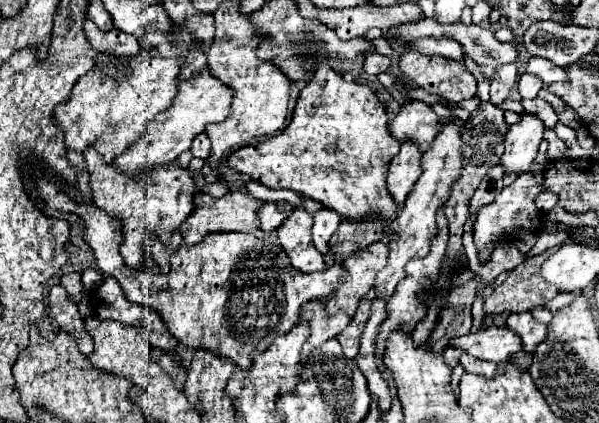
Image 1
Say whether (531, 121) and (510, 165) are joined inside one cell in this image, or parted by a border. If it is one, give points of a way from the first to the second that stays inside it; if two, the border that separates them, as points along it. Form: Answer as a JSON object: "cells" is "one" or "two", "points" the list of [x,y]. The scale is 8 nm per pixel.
{"cells":"one","points":[[519,143]]}

